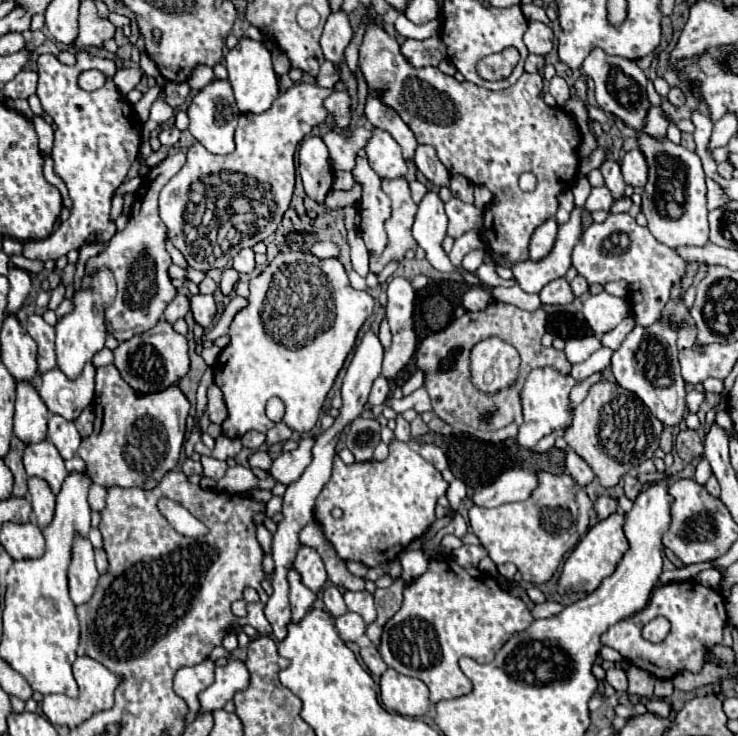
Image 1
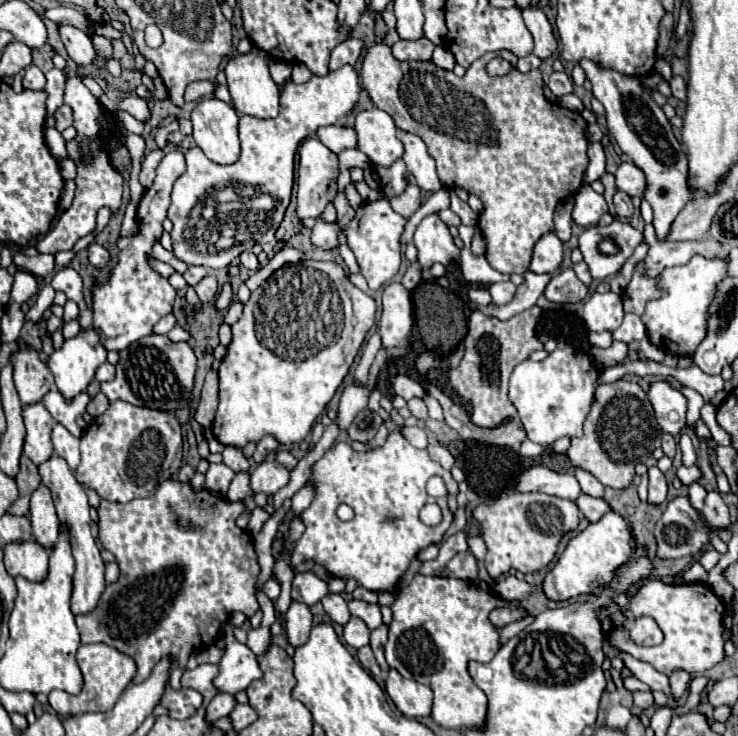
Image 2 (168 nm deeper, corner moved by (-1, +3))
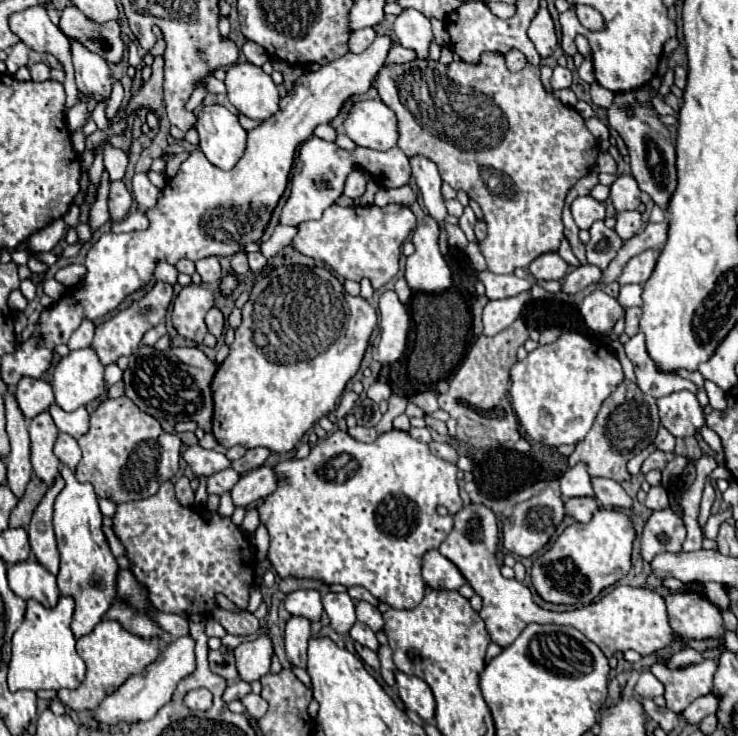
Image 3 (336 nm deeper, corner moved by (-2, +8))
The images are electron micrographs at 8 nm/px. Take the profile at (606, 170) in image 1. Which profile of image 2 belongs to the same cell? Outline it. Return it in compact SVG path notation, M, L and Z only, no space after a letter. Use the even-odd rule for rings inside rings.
M615 189L613 201L615 201L615 207L617 207L617 213L619 213L619 217L629 217L629 215L633 213L631 199L629 199L629 195L627 195L627 193L623 193L621 189Z

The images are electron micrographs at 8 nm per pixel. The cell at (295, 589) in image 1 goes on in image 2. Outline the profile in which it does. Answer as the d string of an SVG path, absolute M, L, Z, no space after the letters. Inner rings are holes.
M293 601L287 615L285 615L285 629L287 629L287 641L297 647L303 645L309 637L311 625L313 625L313 615L309 607L301 601Z

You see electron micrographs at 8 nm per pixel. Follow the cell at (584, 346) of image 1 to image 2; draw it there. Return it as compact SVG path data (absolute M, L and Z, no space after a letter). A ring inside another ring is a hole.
M603 331L603 333L589 333L587 337L587 343L589 345L595 345L595 347L609 347L611 345L611 333L609 331Z

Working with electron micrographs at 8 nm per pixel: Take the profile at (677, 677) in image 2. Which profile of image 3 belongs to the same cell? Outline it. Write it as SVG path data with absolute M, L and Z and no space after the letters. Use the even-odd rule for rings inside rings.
M686 648L686 650L682 650L682 652L678 652L678 654L674 654L672 658L670 658L670 662L668 662L668 668L686 668L686 666L692 666L692 664L698 664L698 662L702 662L704 658L696 652L696 650L692 650L692 648Z

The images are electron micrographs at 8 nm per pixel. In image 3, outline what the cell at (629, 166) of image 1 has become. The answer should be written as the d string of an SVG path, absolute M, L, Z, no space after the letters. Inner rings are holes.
M618 176L610 188L610 198L616 212L638 210L640 206L640 188L632 176Z

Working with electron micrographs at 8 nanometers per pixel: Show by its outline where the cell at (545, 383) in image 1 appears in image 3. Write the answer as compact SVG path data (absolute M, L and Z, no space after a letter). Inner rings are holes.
M578 332L562 334L554 344L538 346L510 370L510 400L520 434L544 446L578 444L590 432L602 402L624 380L616 354Z

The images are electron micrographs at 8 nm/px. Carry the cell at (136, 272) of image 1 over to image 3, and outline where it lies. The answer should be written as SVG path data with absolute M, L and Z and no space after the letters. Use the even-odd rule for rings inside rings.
M156 282L156 286L144 294L144 298L132 302L130 308L124 308L120 310L118 314L114 314L112 318L108 318L104 324L98 324L96 326L96 334L94 334L94 342L92 342L92 348L94 352L98 354L98 360L108 366L108 364L114 364L120 356L132 356L136 350L138 350L138 344L142 340L142 336L158 326L166 312L168 312L168 306L172 302L172 286L170 284L164 284L164 282Z

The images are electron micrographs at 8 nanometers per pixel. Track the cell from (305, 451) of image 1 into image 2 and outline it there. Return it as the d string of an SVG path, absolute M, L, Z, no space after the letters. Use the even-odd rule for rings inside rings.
M263 461L251 473L251 489L255 493L263 491L265 495L275 495L287 483L289 483L289 469L277 461Z

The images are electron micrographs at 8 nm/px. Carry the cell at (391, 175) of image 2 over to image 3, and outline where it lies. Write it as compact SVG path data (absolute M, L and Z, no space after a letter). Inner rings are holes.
M312 136L298 150L298 160L296 160L292 182L290 182L290 196L282 208L278 222L298 226L300 222L306 222L306 220L318 220L322 212L340 198L346 176L352 170L362 170L370 174L370 178L384 188L400 188L408 184L412 176L410 160L398 146L392 146L386 152L376 152L362 146L356 146L354 150L342 150L334 142L326 142L322 138Z

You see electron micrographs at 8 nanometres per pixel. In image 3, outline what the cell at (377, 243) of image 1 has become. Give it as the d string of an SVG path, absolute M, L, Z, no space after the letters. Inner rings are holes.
M332 204L324 210L320 220L304 222L298 226L298 234L292 240L292 248L304 256L310 256L318 262L324 262L332 272L342 276L344 280L354 280L360 282L362 278L368 278L372 282L372 288L378 290L384 284L388 284L396 274L398 274L398 258L404 240L416 226L416 216L408 206L398 206L398 204L388 204L384 208L378 206L348 206L342 208L338 204Z

